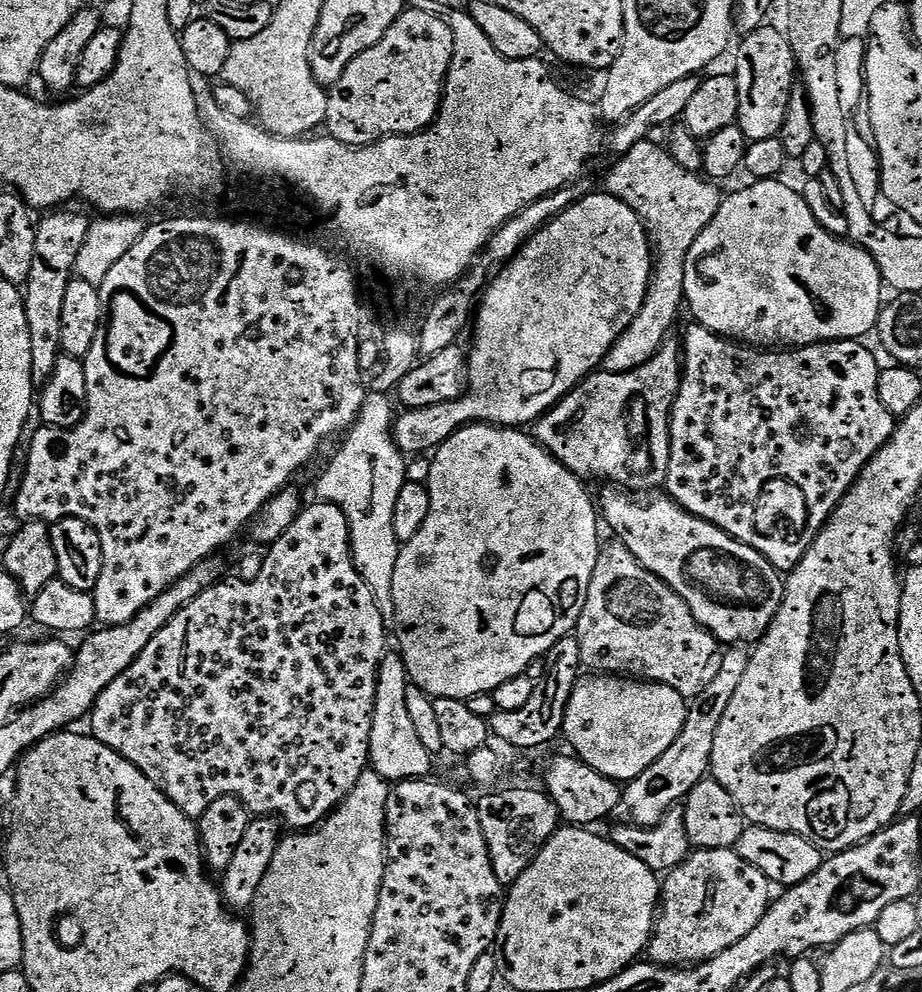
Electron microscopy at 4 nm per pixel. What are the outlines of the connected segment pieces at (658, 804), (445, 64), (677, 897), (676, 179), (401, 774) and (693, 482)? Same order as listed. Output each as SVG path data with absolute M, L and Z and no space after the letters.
M732 646L723 653L718 675L712 679L710 686L706 686L706 690L702 690L700 696L691 701L686 722L678 738L674 738L670 750L666 750L666 754L662 754L662 758L655 760L645 772L638 774L638 778L623 785L614 813L616 824L633 824L639 828L658 826L671 808L687 800L690 790L706 779L712 767L714 734L718 734L722 714L726 714L726 706L730 706L738 685L746 675L749 655L749 649L744 646Z
M409 7L386 30L386 34L370 50L362 50L346 70L342 78L331 85L326 106L327 135L333 140L349 144L351 148L364 148L376 144L387 136L414 136L429 128L440 115L440 101L444 98L444 81L452 65L454 34L443 15L435 16L424 8Z
M735 850L693 851L673 872L667 873L663 881L662 907L647 955L657 964L691 966L714 954L722 954L722 950L746 938L746 934L762 922L773 899L774 888L766 874L750 866Z
M651 139L638 142L628 152L623 153L619 157L620 161L608 172L608 185L606 185L608 195L617 196L619 200L626 202L626 206L630 206L630 210L634 210L640 215L654 249L654 263L652 280L648 284L648 294L644 299L644 306L638 314L638 318L620 335L618 342L609 350L602 365L605 372L629 372L650 362L650 358L654 358L654 354L658 354L664 341L673 335L672 327L676 324L676 315L679 314L680 308L682 312L682 305L685 303L686 258L690 254L694 242L698 242L698 234L702 234L702 230L706 230L706 226L710 226L714 214L718 214L725 197L725 193L719 192L716 189L719 187L713 181L703 175L687 172L682 166L678 166L678 162L674 162L667 147L660 145L659 148L658 145L652 143Z
M399 651L385 652L378 668L376 683L376 701L374 702L374 722L370 730L371 771L380 775L383 780L399 782L401 780L418 780L429 775L432 768L433 753L422 746L418 733L414 730L414 721L410 710L406 708L406 690L410 681L404 665L404 658Z
M692 322L689 323L689 325L688 330L684 334L684 340L682 339L682 375L680 377L680 389L678 390L676 401L672 407L672 425L670 426L670 438L672 441L670 442L670 466L668 467L668 479L666 481L667 495L675 500L677 504L683 506L690 514L694 514L698 518L702 518L706 522L718 526L726 534L733 536L738 542L742 542L746 546L758 550L775 568L779 568L781 573L787 574L796 567L796 563L804 557L806 550L810 550L812 543L815 542L820 532L828 525L828 521L832 519L832 513L836 511L836 508L842 502L844 496L850 491L853 484L860 479L860 475L864 473L864 467L886 447L888 440L896 433L897 417L892 416L890 410L886 410L886 406L882 406L882 398L878 396L878 378L880 377L882 367L881 361L876 361L875 354L860 340L833 340L831 342L810 344L807 348L798 348L795 350L761 350L759 347L742 344L726 336L719 336L718 333L704 328L698 323Z

